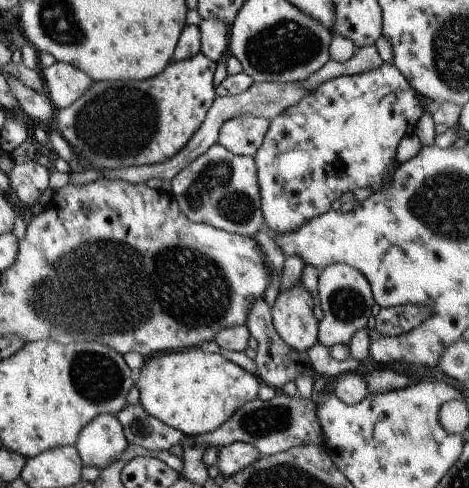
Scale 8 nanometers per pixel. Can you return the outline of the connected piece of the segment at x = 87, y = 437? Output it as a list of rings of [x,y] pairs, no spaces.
[[[95,415],[77,435],[74,447],[82,466],[94,466],[99,471],[114,463],[128,445],[116,415]]]

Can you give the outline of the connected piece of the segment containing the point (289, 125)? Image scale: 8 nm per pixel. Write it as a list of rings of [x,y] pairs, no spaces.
[[[383,63],[375,70],[341,75],[317,85],[297,104],[269,121],[253,156],[264,228],[271,235],[290,233],[313,217],[326,213],[331,202],[345,192],[360,188],[370,188],[372,192],[379,190],[397,166],[394,157],[397,143],[411,131],[415,117],[433,108],[431,101],[419,96],[393,64]]]

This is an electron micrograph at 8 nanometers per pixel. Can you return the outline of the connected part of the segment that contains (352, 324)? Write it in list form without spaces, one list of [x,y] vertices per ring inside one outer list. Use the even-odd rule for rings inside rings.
[[[333,263],[318,270],[316,302],[323,311],[323,317],[318,322],[316,342],[321,346],[347,344],[355,332],[362,333],[369,316],[374,314],[371,306],[374,304],[372,292],[367,279],[354,268],[343,263]]]

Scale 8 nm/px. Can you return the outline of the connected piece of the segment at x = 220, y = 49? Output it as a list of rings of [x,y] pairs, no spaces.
[[[219,19],[202,20],[198,24],[200,32],[200,52],[211,62],[219,62],[227,55],[227,28]]]

